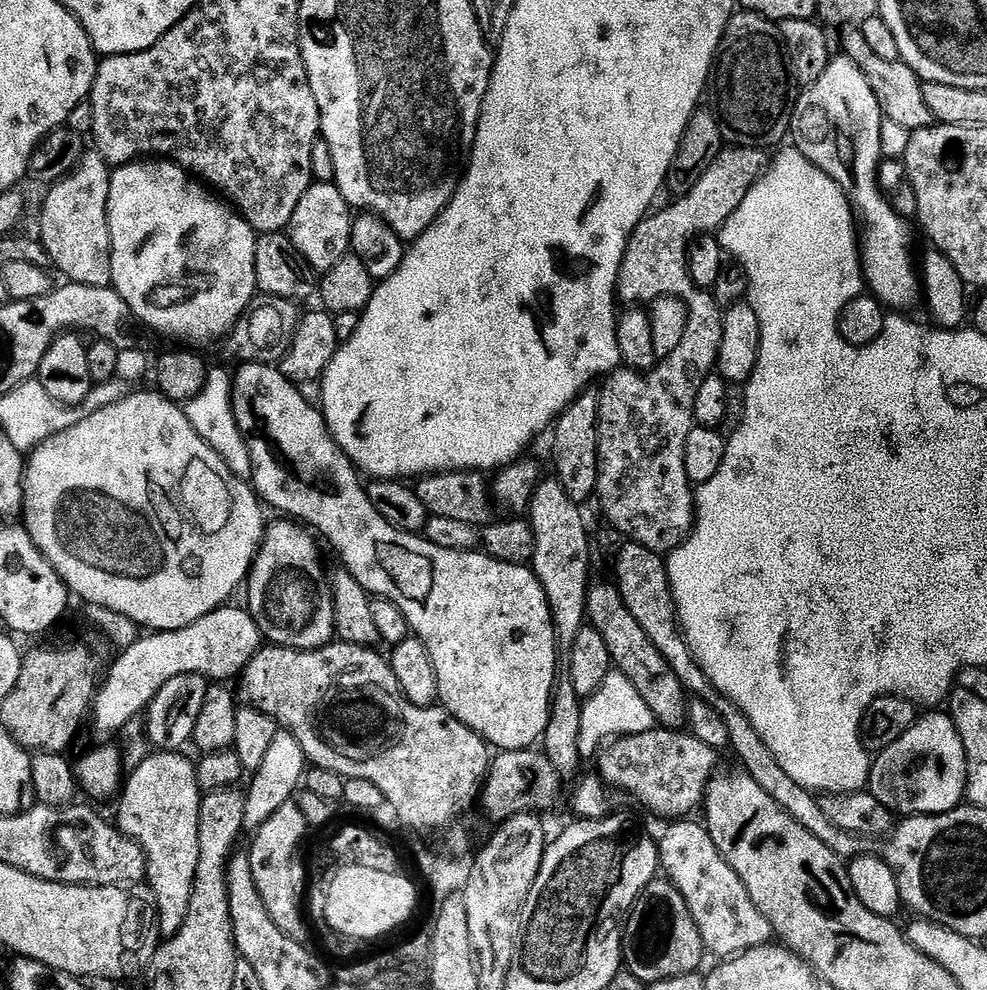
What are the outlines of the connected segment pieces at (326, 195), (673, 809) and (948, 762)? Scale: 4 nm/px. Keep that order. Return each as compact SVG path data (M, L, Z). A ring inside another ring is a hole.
M313 182L302 194L300 201L292 211L286 235L294 242L298 254L309 268L322 274L330 270L338 258L349 255L352 243L353 209L342 198L342 194L332 182Z
M655 726L642 733L613 739L604 749L606 749L604 753L602 753L603 751L599 753L599 756L601 755L600 769L598 769L600 779L613 789L622 788L624 791L630 792L634 797L640 799L650 811L657 812L660 816L672 816L668 818L684 818L691 813L688 811L695 804L697 807L703 801L706 777L714 768L712 765L714 752L691 732L687 730L675 732L672 728Z
M947 711L928 712L925 716L923 713L905 732L887 741L877 752L880 753L874 756L868 769L866 788L893 813L949 812L961 803L966 782L964 747Z

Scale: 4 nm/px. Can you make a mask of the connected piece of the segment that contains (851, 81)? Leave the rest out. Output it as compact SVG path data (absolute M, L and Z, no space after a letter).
M843 54L833 55L820 75L805 88L808 89L790 108L791 143L811 164L834 178L848 195L848 203L862 229L858 236L858 251L862 277L868 283L867 291L889 309L908 308L918 300L914 258L912 260L908 254L908 228L884 201L874 171L882 160L880 130L885 120L878 98L874 98L866 74Z

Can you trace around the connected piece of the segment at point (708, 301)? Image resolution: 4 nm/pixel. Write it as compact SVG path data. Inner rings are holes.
M752 146L740 147L744 148L717 151L714 156L716 164L709 163L695 177L697 180L685 196L678 197L669 208L645 216L632 229L628 245L624 247L624 259L620 261L618 296L625 300L625 305L635 305L635 300L659 300L672 292L684 292L684 296L688 296L685 304L692 304L692 328L688 328L688 340L684 340L684 348L676 352L676 364L680 364L680 368L692 368L700 356L716 356L720 348L722 308L715 304L711 291L707 291L704 296L696 296L696 292L692 292L695 283L688 273L688 246L701 234L715 233L740 205L740 200L748 190L764 175L766 156L764 160L758 149L748 148ZM704 340L708 340L708 344L704 344Z

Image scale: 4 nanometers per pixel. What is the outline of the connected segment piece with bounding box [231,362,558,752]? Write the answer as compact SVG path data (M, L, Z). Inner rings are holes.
M244 362L236 376L234 372L231 377L232 413L250 450L250 483L257 497L269 509L277 508L280 511L277 513L301 525L317 528L340 555L339 563L365 592L384 596L402 610L409 629L430 654L436 675L436 695L448 713L500 752L532 748L548 728L554 689L558 684L558 628L548 608L546 594L531 567L520 562L496 560L483 550L460 552L459 547L443 548L431 544L423 535L404 531L384 520L366 498L364 484L352 461L328 431L323 411L304 397L299 387L280 373L279 367L260 363L264 362Z

